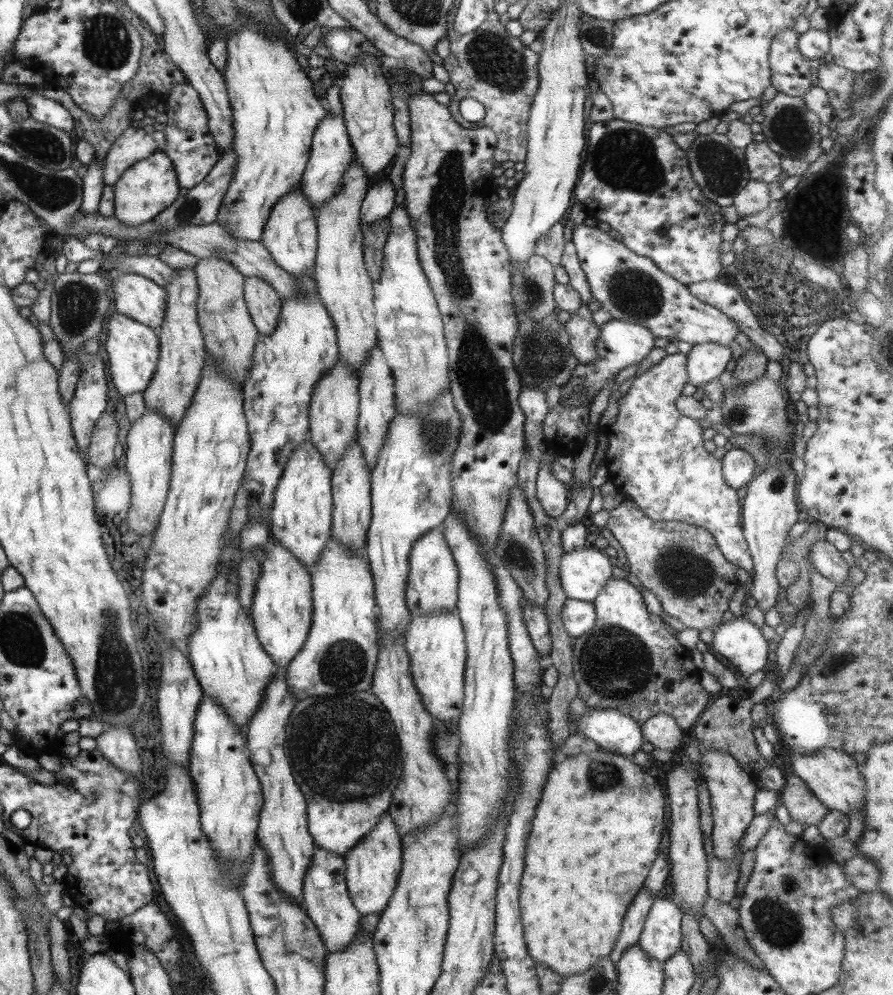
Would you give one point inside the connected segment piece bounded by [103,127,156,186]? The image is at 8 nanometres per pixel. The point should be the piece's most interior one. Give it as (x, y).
(134, 144)

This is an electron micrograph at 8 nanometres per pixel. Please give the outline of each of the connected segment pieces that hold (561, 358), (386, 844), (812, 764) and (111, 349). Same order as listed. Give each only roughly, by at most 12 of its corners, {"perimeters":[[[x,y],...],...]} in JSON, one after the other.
{"perimeters":[[[556,312],[519,315],[512,338],[519,385],[545,395],[578,361]],[[387,812],[344,855],[349,899],[361,917],[387,907],[401,841]],[[846,752],[789,754],[792,774],[828,810],[863,809],[866,790]],[[119,313],[107,325],[111,384],[143,393],[159,357],[157,331]]]}

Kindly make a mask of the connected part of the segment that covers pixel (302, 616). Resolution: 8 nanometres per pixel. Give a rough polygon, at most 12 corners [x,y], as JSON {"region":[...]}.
{"region":[[266,544],[251,623],[261,648],[287,666],[310,630],[310,574]]}

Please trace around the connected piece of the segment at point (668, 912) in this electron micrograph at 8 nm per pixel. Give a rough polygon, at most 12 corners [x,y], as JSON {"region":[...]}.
{"region":[[660,896],[637,944],[665,963],[680,950],[682,912]]}

